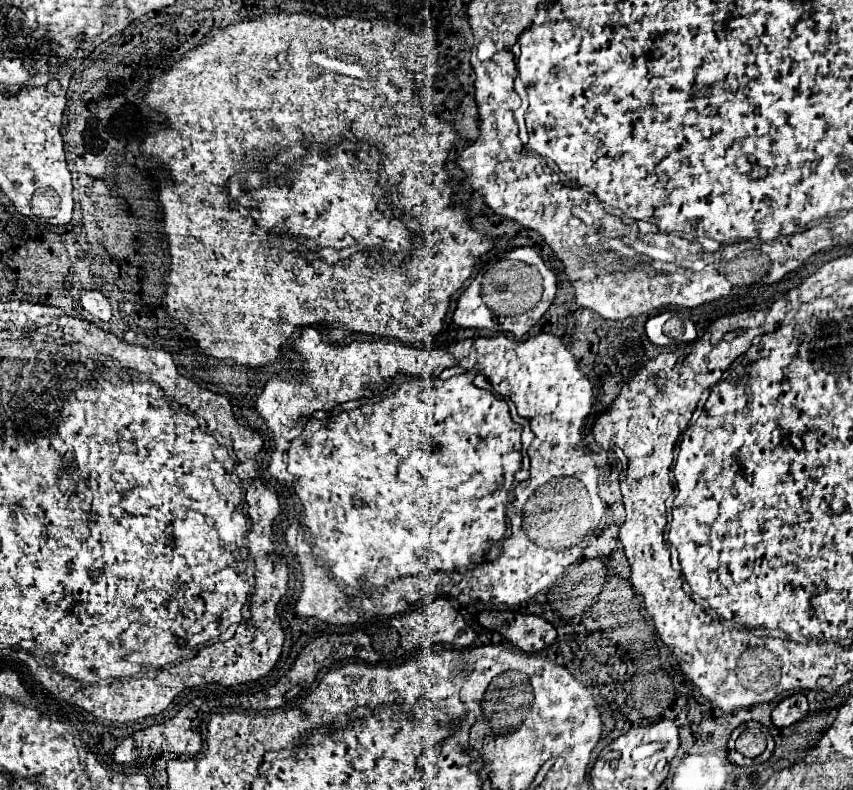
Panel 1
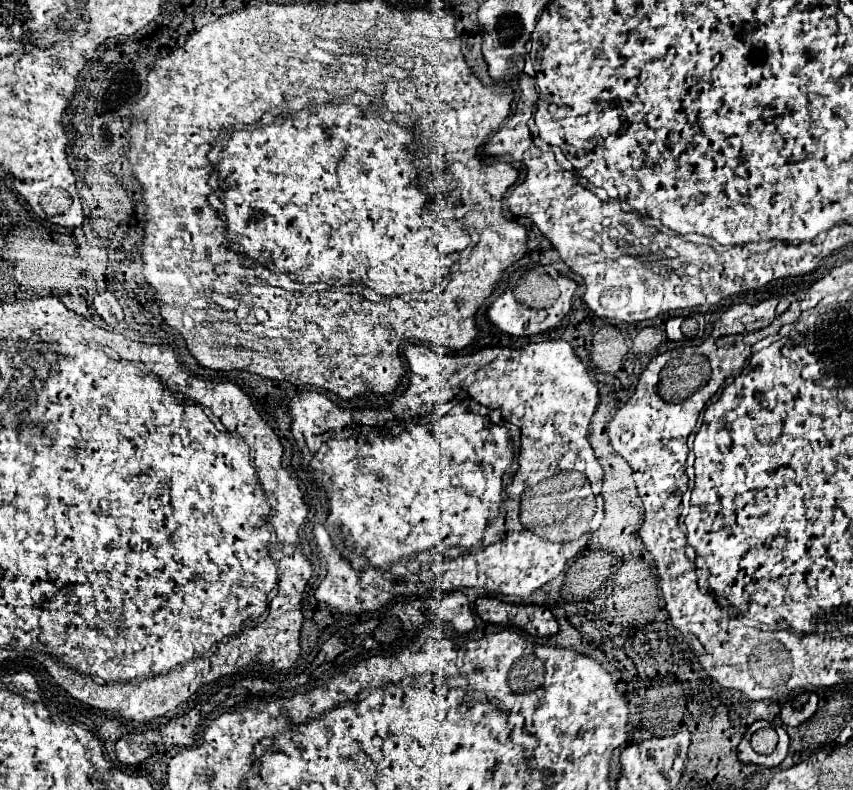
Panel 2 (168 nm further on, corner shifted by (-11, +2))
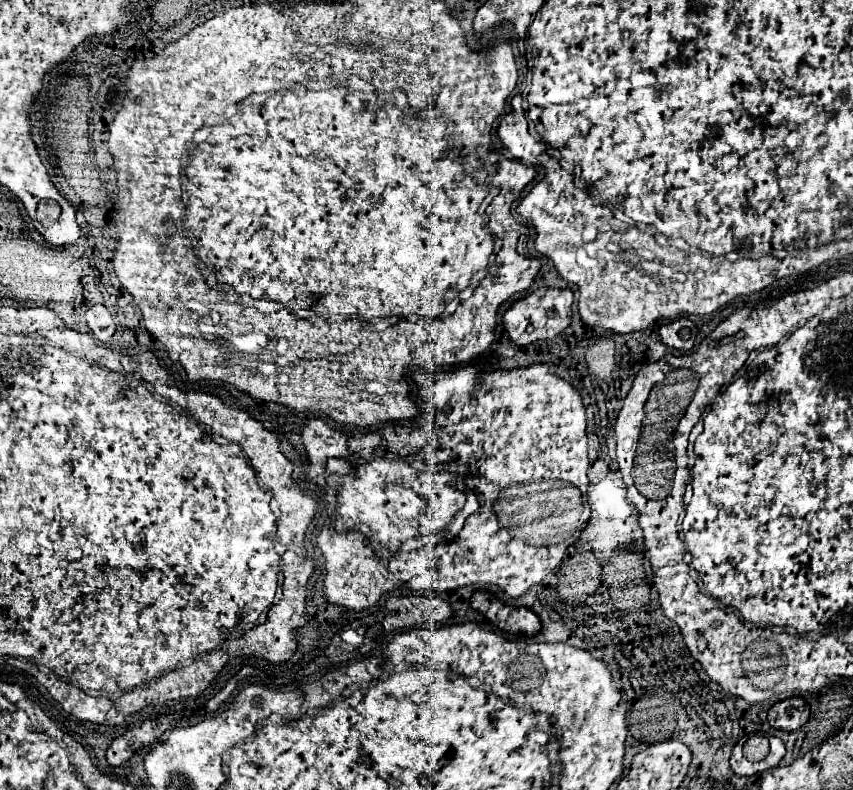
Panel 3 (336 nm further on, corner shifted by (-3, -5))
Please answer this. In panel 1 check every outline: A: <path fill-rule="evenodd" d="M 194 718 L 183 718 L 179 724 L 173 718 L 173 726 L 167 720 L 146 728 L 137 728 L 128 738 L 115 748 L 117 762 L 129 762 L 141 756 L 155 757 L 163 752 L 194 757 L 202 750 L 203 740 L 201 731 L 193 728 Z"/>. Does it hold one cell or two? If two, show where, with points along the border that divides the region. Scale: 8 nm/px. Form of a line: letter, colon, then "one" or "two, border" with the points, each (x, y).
A: one

